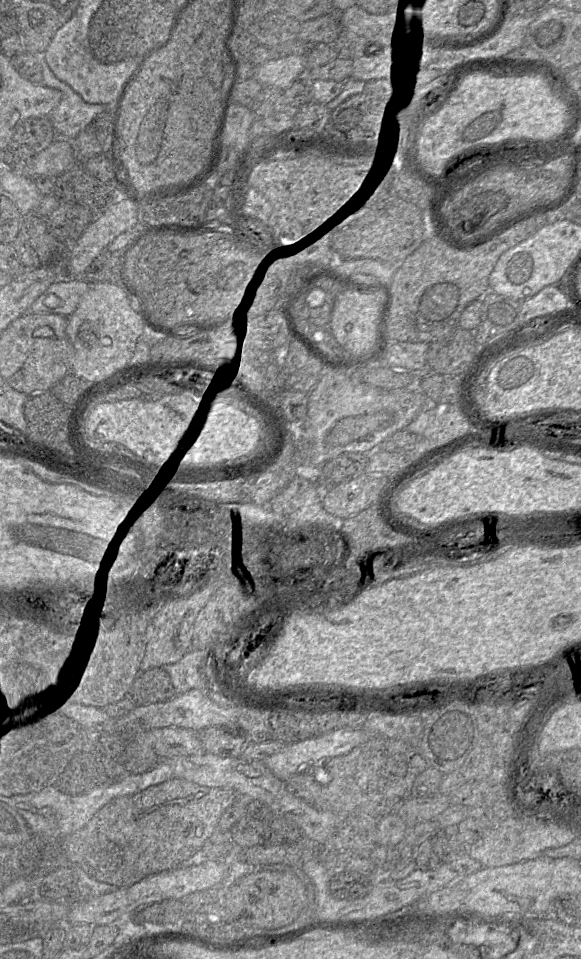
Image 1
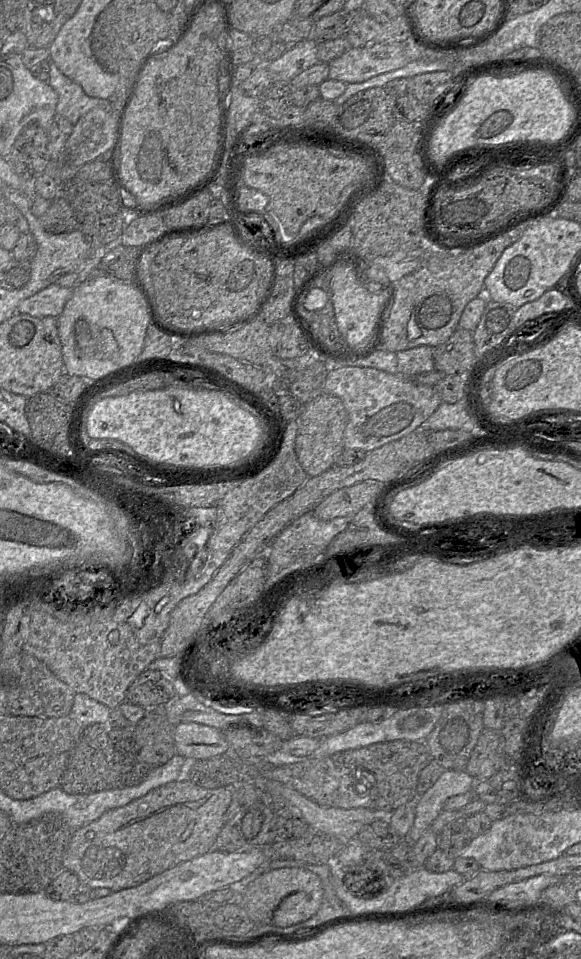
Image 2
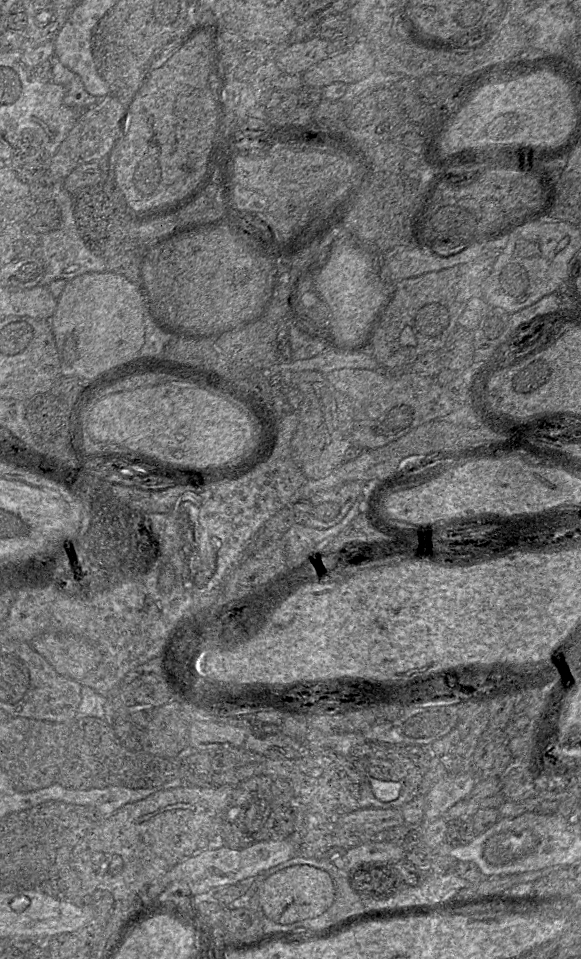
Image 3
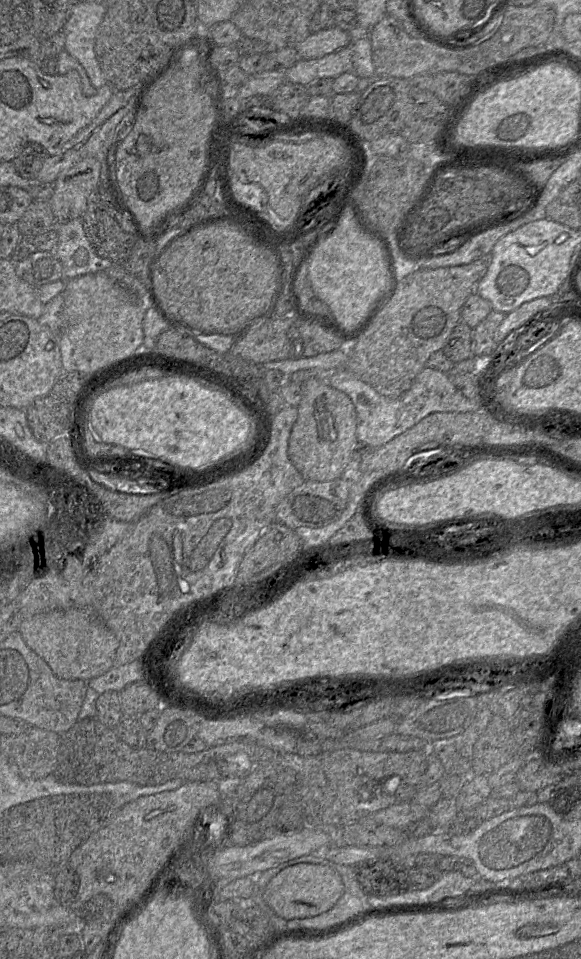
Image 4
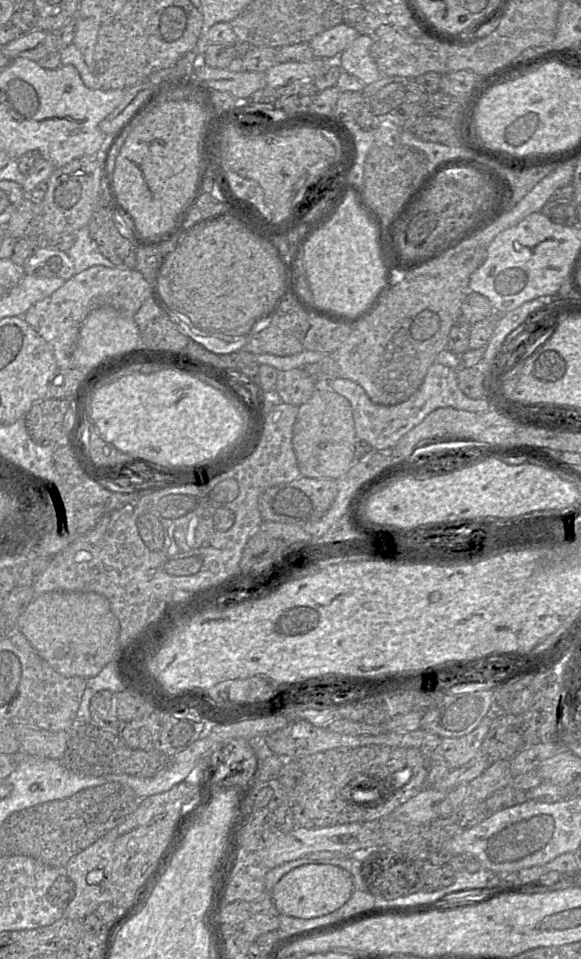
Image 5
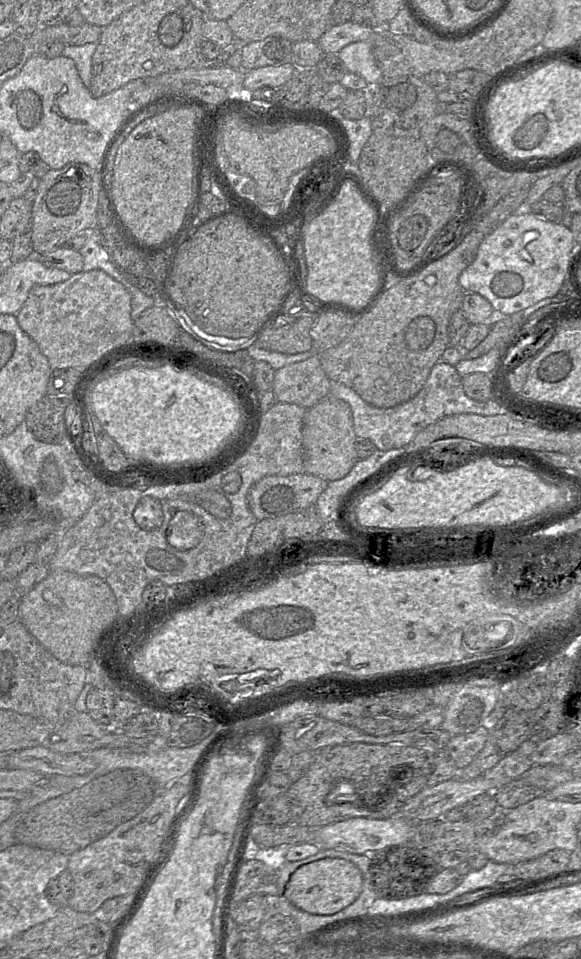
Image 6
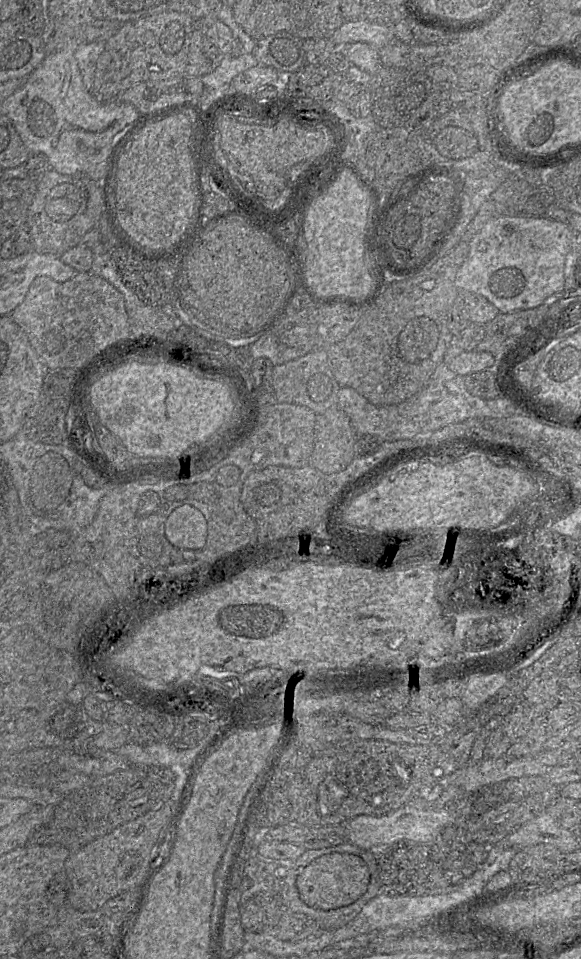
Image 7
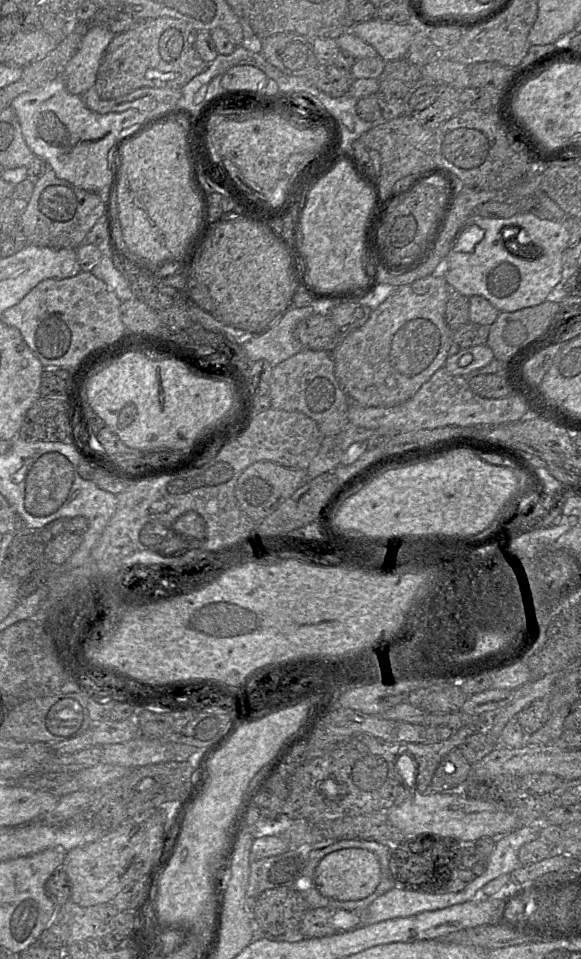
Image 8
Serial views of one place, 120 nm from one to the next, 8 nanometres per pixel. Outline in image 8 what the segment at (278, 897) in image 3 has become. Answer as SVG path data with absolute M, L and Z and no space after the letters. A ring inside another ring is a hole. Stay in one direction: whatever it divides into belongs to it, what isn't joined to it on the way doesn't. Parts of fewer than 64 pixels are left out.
M343 848L324 856L314 871L313 882L326 897L341 901L363 899L372 894L381 881L381 868L377 856L368 849Z

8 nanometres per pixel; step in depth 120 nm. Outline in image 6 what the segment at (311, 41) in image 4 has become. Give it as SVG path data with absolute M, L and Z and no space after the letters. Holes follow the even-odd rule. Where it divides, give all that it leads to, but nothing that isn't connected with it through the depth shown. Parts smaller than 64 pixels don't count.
M348 21L332 25L317 41L324 54L338 54L345 46L359 42L370 41L375 29L372 27Z

